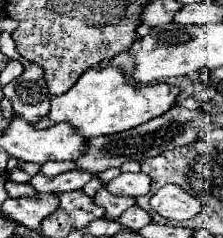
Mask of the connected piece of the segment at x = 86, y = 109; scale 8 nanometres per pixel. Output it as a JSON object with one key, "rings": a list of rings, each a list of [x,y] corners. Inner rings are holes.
{"rings":[[[103,67],[85,71],[77,83],[63,95],[55,95],[51,99],[51,111],[33,123],[33,127],[51,127],[55,123],[69,123],[79,135],[97,137],[97,135],[113,135],[147,123],[153,117],[163,115],[169,107],[173,107],[179,87],[171,87],[165,83],[155,85],[139,85],[123,75],[121,69]]]}

